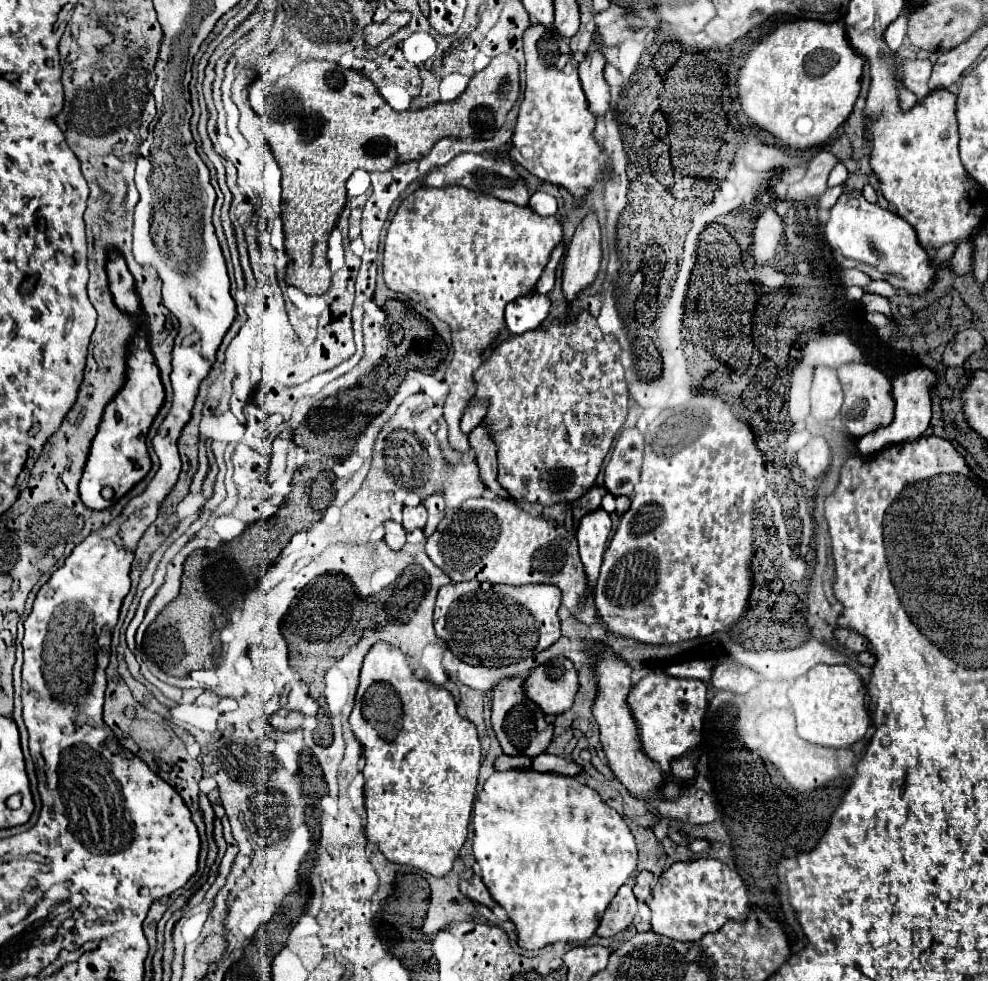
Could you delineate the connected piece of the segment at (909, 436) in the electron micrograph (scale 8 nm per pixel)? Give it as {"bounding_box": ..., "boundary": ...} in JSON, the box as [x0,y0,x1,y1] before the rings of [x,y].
{"bounding_box":[857,366,936,455],"boundary":[[[886,366],[878,367],[892,381],[892,397],[896,399],[894,407],[894,421],[888,427],[878,429],[876,433],[869,433],[862,437],[857,443],[857,449],[860,453],[867,455],[888,447],[896,443],[906,443],[922,437],[930,425],[930,387],[936,381],[936,375],[930,369],[912,369],[908,373],[891,373]]]}

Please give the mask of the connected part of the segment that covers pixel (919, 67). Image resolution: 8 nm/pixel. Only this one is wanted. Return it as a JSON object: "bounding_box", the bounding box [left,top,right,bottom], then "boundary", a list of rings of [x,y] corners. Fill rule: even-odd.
{"bounding_box":[904,59,932,99],"boundary":[[[928,59],[904,61],[904,85],[918,99],[924,99],[930,93],[930,89],[928,89],[930,71],[932,71],[932,61],[928,61]]]}

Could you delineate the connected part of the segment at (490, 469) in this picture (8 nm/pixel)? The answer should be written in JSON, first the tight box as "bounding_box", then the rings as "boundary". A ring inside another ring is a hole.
{"bounding_box":[468,423,508,499],"boundary":[[[480,423],[476,429],[472,429],[468,439],[470,439],[470,447],[474,449],[474,455],[476,455],[476,461],[480,467],[480,477],[482,477],[484,485],[490,491],[494,491],[498,497],[508,499],[508,493],[496,481],[496,475],[498,475],[496,443],[492,441],[492,435],[490,435],[490,429],[486,429],[486,423]]]}

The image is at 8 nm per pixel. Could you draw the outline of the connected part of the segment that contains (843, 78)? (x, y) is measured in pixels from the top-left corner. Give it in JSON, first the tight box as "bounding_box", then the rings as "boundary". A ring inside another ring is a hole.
{"bounding_box":[736,21,866,150],"boundary":[[[818,21],[784,23],[776,27],[770,35],[762,37],[754,49],[756,51],[736,53],[736,71],[740,75],[740,105],[744,107],[744,121],[750,119],[756,127],[774,133],[772,136],[789,148],[805,150],[802,141],[806,141],[806,149],[820,147],[820,143],[828,141],[832,133],[852,113],[854,103],[858,99],[860,77],[866,59],[852,49],[842,25],[824,25]],[[774,117],[790,117],[790,133],[780,131],[776,127]]]}

